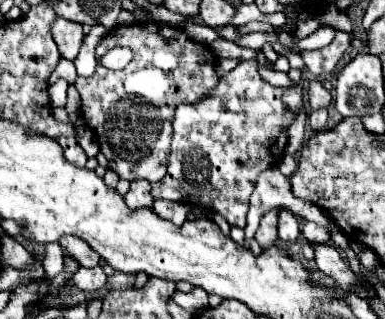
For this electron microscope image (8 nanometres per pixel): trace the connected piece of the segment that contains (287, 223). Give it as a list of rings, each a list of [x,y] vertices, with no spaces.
[[[287,209],[279,211],[279,239],[293,243],[299,237],[299,223],[295,219],[295,215]]]

